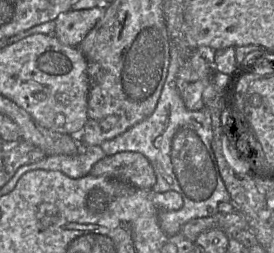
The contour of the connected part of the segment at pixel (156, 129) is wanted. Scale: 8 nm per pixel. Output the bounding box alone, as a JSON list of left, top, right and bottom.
[100,39,231,236]

